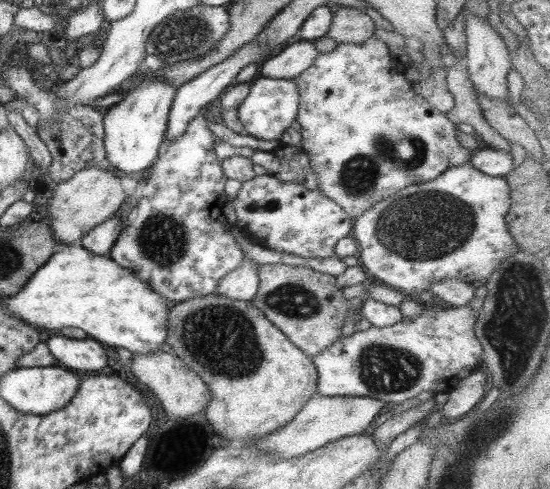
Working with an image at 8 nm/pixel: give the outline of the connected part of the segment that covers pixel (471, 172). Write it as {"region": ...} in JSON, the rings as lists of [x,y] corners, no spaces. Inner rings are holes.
{"region":[[[467,161],[462,165],[446,168],[433,180],[407,185],[405,188],[399,189],[397,192],[375,201],[375,204],[372,204],[360,214],[361,216],[357,216],[350,232],[353,240],[359,244],[359,248],[361,248],[361,250],[359,250],[359,258],[361,266],[363,266],[363,270],[365,270],[367,274],[371,274],[373,278],[377,278],[379,282],[382,282],[383,286],[418,296],[421,290],[428,290],[428,286],[433,281],[439,279],[459,279],[463,281],[463,276],[469,276],[472,281],[481,278],[486,280],[491,274],[491,268],[495,268],[505,257],[519,250],[513,242],[509,231],[507,231],[507,225],[505,225],[504,214],[507,212],[509,203],[508,186],[503,177],[487,176],[475,170],[475,168],[471,166],[470,161]]]}

